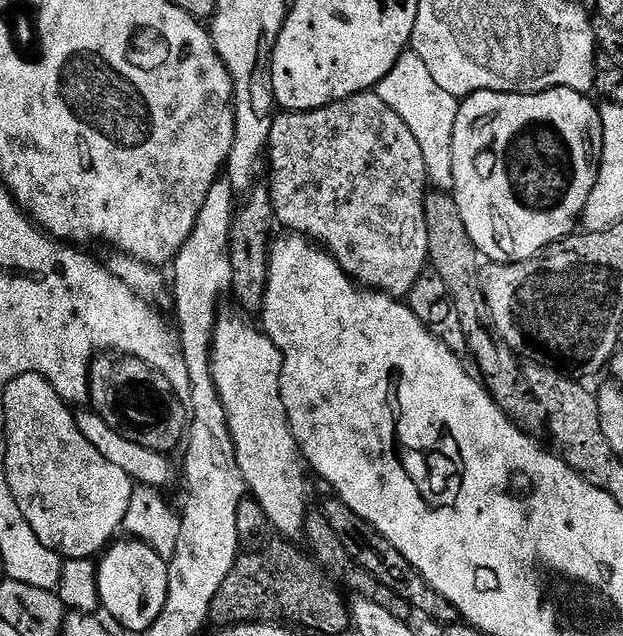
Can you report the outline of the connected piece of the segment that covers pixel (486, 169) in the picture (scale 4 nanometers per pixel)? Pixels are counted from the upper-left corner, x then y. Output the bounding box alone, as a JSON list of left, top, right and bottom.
[453,88,603,264]

